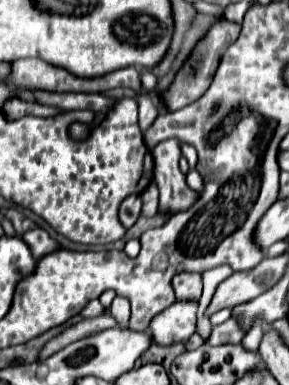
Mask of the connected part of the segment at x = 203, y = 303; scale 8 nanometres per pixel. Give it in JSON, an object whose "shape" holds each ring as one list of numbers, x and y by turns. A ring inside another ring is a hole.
{"shape":[[220,266,220,268,214,268,214,270,210,270,210,272,206,272,204,276,202,276,202,280,204,280,204,294,202,294,202,298,200,298,200,306,198,306,198,312,202,314,204,312,204,308,208,306,208,302,210,302,210,296,214,294,214,288,222,282,222,280,226,280,230,274,232,274,234,270,230,270,230,266]]}

